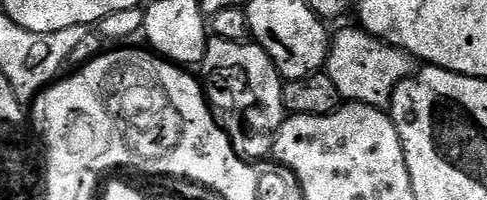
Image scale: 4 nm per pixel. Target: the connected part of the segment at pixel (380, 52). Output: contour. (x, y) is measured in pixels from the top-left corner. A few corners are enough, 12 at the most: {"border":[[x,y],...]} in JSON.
{"border":[[362,28],[335,31],[341,99],[387,107],[417,59]]}

